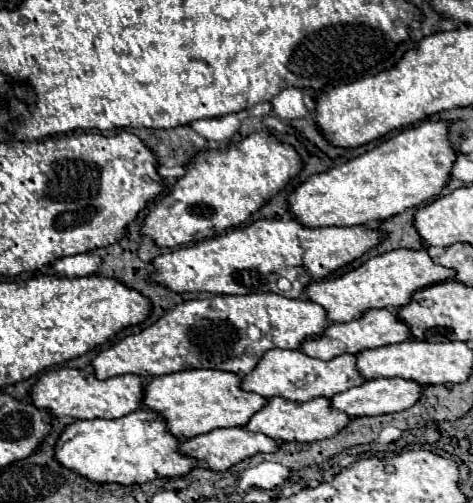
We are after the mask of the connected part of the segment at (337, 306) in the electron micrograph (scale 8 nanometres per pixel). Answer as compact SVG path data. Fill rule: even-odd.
M400 248L386 252L382 256L374 256L360 268L346 272L340 278L312 282L306 288L306 294L310 296L312 302L324 306L332 322L352 322L356 318L362 318L364 312L370 308L402 308L412 300L412 294L418 288L450 280L454 274L456 272L452 268L436 264L426 250Z

